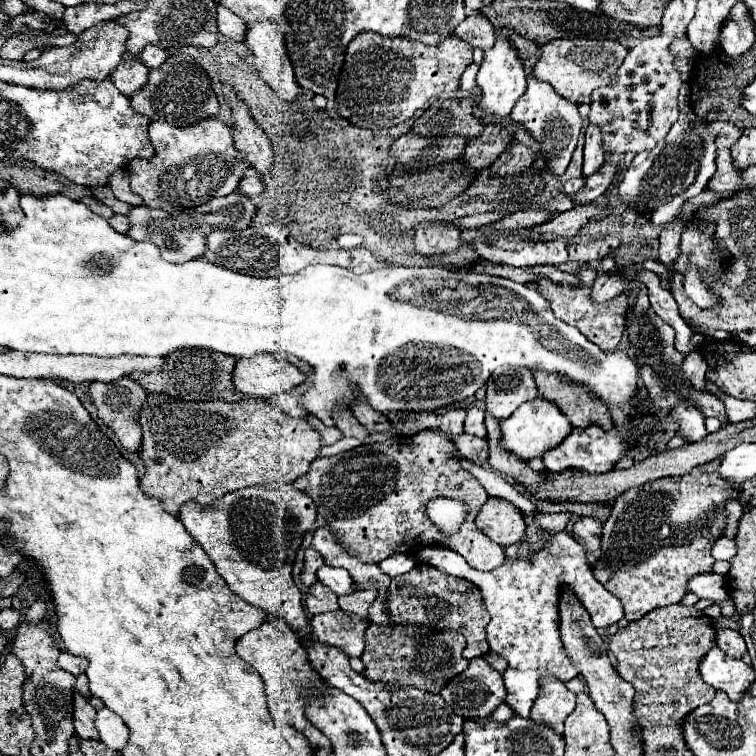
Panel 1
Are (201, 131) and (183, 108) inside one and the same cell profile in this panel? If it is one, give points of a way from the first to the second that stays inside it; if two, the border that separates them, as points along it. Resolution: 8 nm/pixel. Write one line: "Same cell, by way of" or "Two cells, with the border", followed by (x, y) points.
Two cells, with the border (150, 121), (165, 121), (170, 122), (173, 126), (185, 127), (195, 124), (195, 122), (200, 122), (202, 119), (209, 118), (209, 116), (218, 116)

